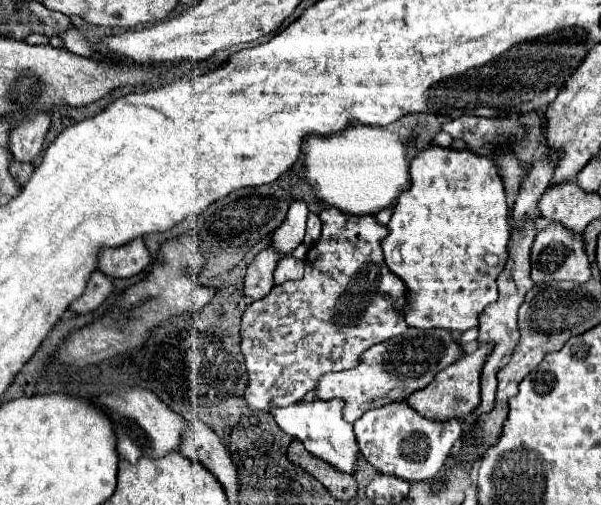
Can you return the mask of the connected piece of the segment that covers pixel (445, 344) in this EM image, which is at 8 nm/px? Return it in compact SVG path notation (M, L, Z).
M408 329L406 333L392 337L388 341L376 343L366 349L360 363L354 369L340 373L326 373L316 385L316 399L342 399L344 401L344 421L354 423L368 409L376 409L394 401L408 399L414 391L430 385L438 371L446 369L462 355L462 347L456 345L452 335L444 329Z

